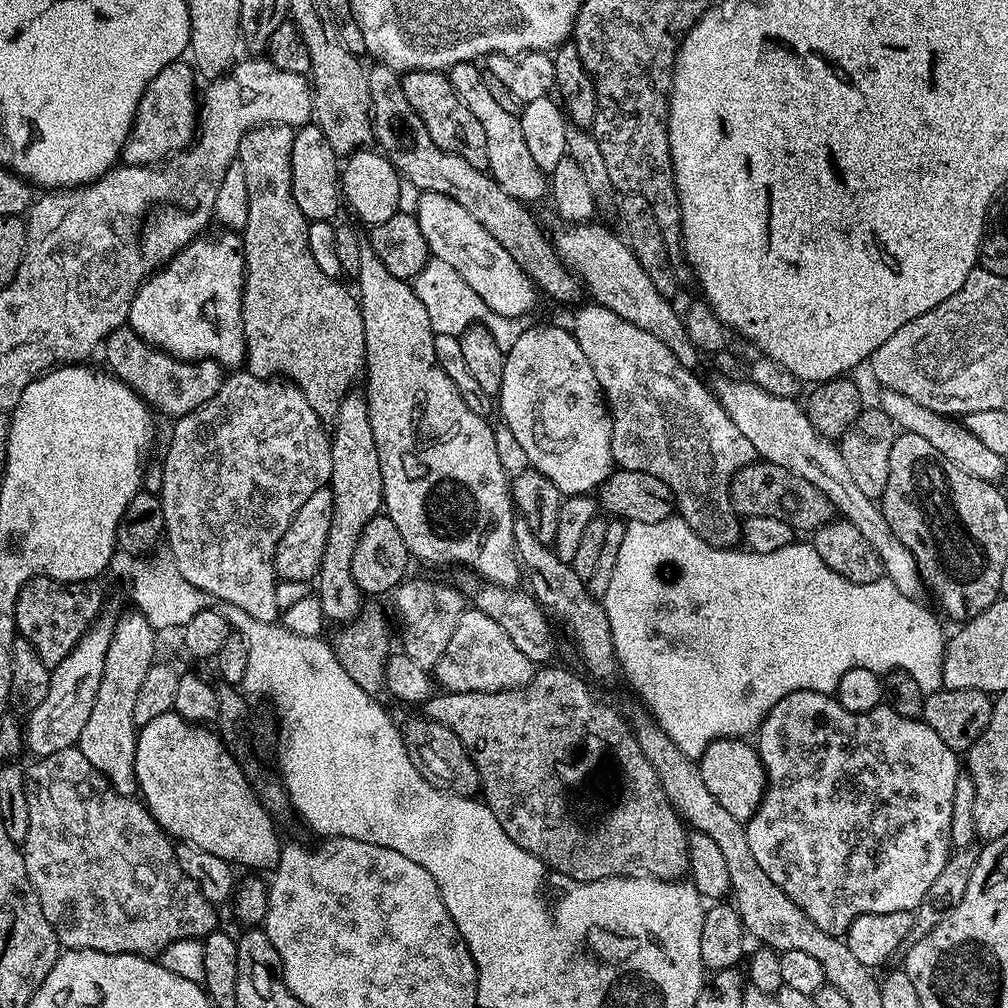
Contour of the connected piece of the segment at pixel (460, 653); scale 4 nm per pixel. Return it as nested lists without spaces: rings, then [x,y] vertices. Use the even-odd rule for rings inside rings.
[[[466,610],[454,626],[454,634],[450,634],[450,642],[446,642],[446,650],[442,650],[442,658],[438,658],[434,680],[445,692],[501,692],[529,684],[533,671],[530,658],[510,642],[510,634],[506,634],[494,618]]]

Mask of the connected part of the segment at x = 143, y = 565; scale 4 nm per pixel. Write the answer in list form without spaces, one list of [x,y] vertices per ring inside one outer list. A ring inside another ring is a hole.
[[[113,555],[111,571],[114,570],[118,575],[128,579],[128,588],[132,591],[133,602],[136,603],[133,604],[135,611],[140,612],[157,633],[164,634],[167,628],[183,629],[188,617],[213,607],[213,596],[198,590],[198,586],[190,586],[190,582],[182,578],[182,574],[167,555],[160,556],[157,560],[148,560],[152,558],[127,560],[120,555]]]

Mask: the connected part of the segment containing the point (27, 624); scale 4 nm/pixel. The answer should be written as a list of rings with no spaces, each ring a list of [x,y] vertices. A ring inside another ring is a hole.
[[[35,576],[22,586],[16,599],[16,630],[30,642],[30,646],[34,646],[34,650],[38,650],[42,662],[50,666],[62,662],[95,623],[105,607],[98,585],[96,582],[63,584],[61,580],[52,580],[48,576]]]

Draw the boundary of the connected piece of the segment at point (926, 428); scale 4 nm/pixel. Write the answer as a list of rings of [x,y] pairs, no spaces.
[[[886,390],[880,395],[882,396],[878,400],[878,406],[891,418],[897,429],[913,432],[926,438],[926,442],[930,442],[930,446],[934,446],[934,450],[938,450],[938,454],[950,458],[950,462],[954,462],[954,466],[966,470],[966,474],[974,474],[974,478],[993,482],[1000,482],[1000,479],[1003,478],[1005,457],[994,454],[994,450],[982,446],[982,442],[978,442],[978,438],[974,438],[974,434],[970,434],[963,427],[958,426],[955,419],[946,417],[934,410],[926,410],[926,406],[918,406],[918,402],[906,398],[906,394]]]

